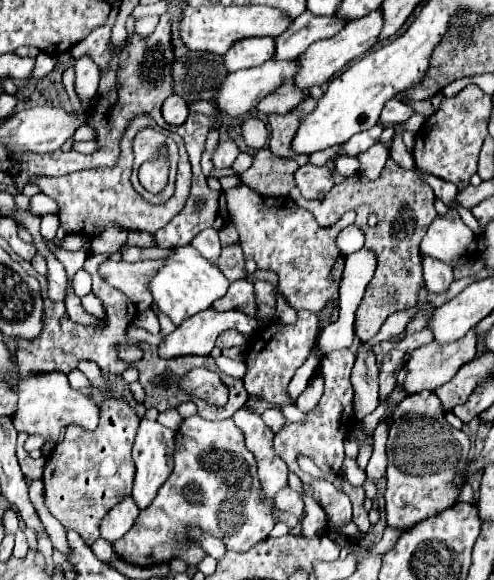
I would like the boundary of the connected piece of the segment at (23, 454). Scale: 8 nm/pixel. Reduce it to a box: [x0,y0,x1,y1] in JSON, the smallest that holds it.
[17,432,45,480]

